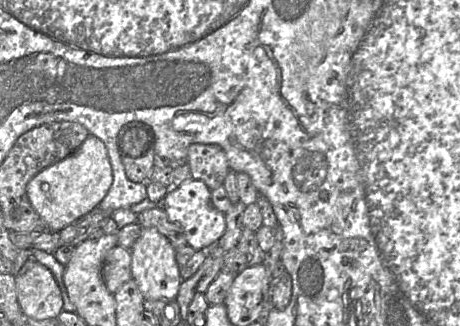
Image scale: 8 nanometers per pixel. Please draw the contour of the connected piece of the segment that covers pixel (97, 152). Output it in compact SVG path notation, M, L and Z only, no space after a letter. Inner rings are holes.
M89 135L82 145L65 159L43 169L27 184L28 199L47 230L60 230L86 215L100 204L113 182L107 149L101 139Z

